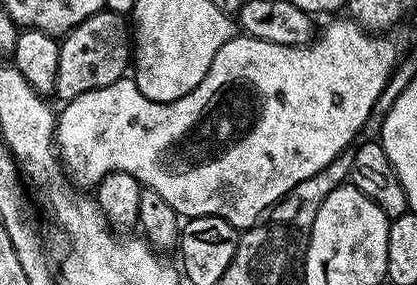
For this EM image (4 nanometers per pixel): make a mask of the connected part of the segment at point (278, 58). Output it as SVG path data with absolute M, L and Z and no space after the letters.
M333 17L329 24L325 28L320 28L319 34L314 38L312 43L306 43L304 47L292 47L291 45L275 45L271 41L263 41L262 39L253 39L247 34L241 33L236 37L231 38L226 42L225 45L219 49L218 53L215 55L215 59L211 63L211 67L207 71L207 75L203 77L203 81L200 81L199 85L195 89L191 89L186 96L179 97L178 100L173 100L170 103L156 103L155 101L148 100L147 97L143 95L136 87L134 80L129 77L122 77L119 81L115 81L111 85L103 85L103 89L91 89L91 93L79 93L79 97L68 100L64 104L65 107L62 111L59 111L59 114L55 119L55 142L59 152L59 158L63 164L64 170L67 172L67 175L70 175L72 182L76 184L78 188L81 189L93 189L96 188L97 184L100 183L101 178L104 177L107 173L115 173L116 171L122 171L123 173L131 173L131 177L135 177L135 181L141 183L142 188L154 191L159 193L159 197L163 197L163 201L167 201L167 205L171 205L171 209L175 209L178 213L178 216L184 217L185 219L194 219L195 217L203 217L204 215L214 215L215 217L223 217L223 221L227 221L238 229L246 229L254 226L258 222L257 219L265 210L272 208L274 205L277 205L284 198L285 194L289 190L293 189L295 185L299 185L301 181L307 179L307 177L315 177L321 169L326 169L327 165L330 165L331 161L335 161L340 154L343 154L345 151L350 150L353 138L356 137L357 133L361 133L364 128L365 122L367 121L369 114L371 113L372 106L375 105L376 98L379 97L382 93L384 86L387 85L388 79L393 73L394 67L398 64L399 53L397 53L397 47L395 44L389 40L389 37L386 37L381 33L370 33L364 30L361 26L358 25L352 18L344 17L345 19L337 19L341 17Z

